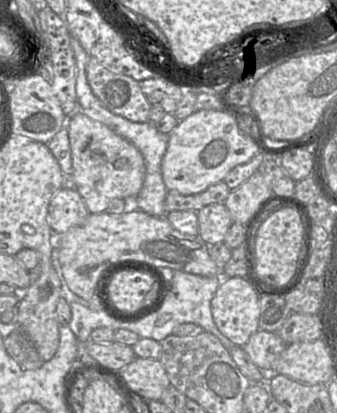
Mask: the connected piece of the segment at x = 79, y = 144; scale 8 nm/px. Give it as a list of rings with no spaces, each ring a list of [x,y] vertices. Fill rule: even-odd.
[[[79,112],[66,116],[75,189],[90,214],[103,213],[114,199],[137,197],[146,173],[141,152],[98,121]]]

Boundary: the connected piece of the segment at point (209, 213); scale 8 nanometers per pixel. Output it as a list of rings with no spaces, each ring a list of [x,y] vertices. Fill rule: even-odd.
[[[212,203],[197,211],[199,236],[207,243],[224,242],[232,216],[224,203]]]

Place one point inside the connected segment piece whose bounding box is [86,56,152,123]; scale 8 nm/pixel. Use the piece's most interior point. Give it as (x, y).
(120, 94)

